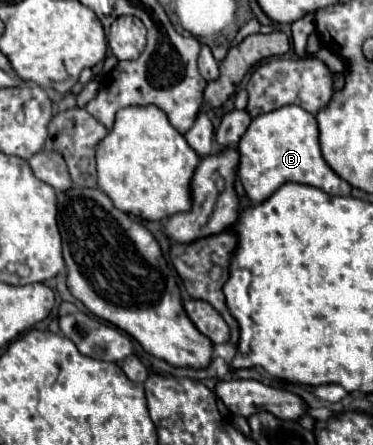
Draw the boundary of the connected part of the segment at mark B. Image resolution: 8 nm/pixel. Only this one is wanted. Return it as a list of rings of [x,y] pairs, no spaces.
[[[287,105],[263,115],[257,115],[241,137],[239,145],[239,167],[237,175],[247,197],[253,203],[263,203],[271,197],[283,183],[295,181],[305,183],[317,189],[323,189],[329,195],[349,195],[351,187],[325,163],[319,149],[319,129],[311,113],[297,105]]]

